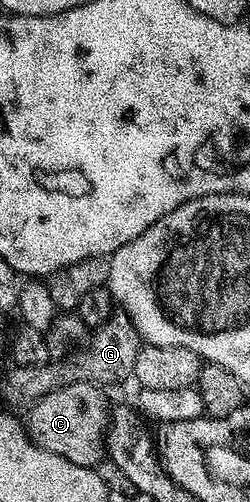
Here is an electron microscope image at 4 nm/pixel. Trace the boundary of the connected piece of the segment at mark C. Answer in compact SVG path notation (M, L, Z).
M76 382L53 390L50 394L38 400L28 411L27 429L30 438L47 452L55 452L55 456L63 456L67 460L71 460L71 464L96 468L107 454L111 402L105 399L105 394L106 391L102 387L94 386L91 382Z

